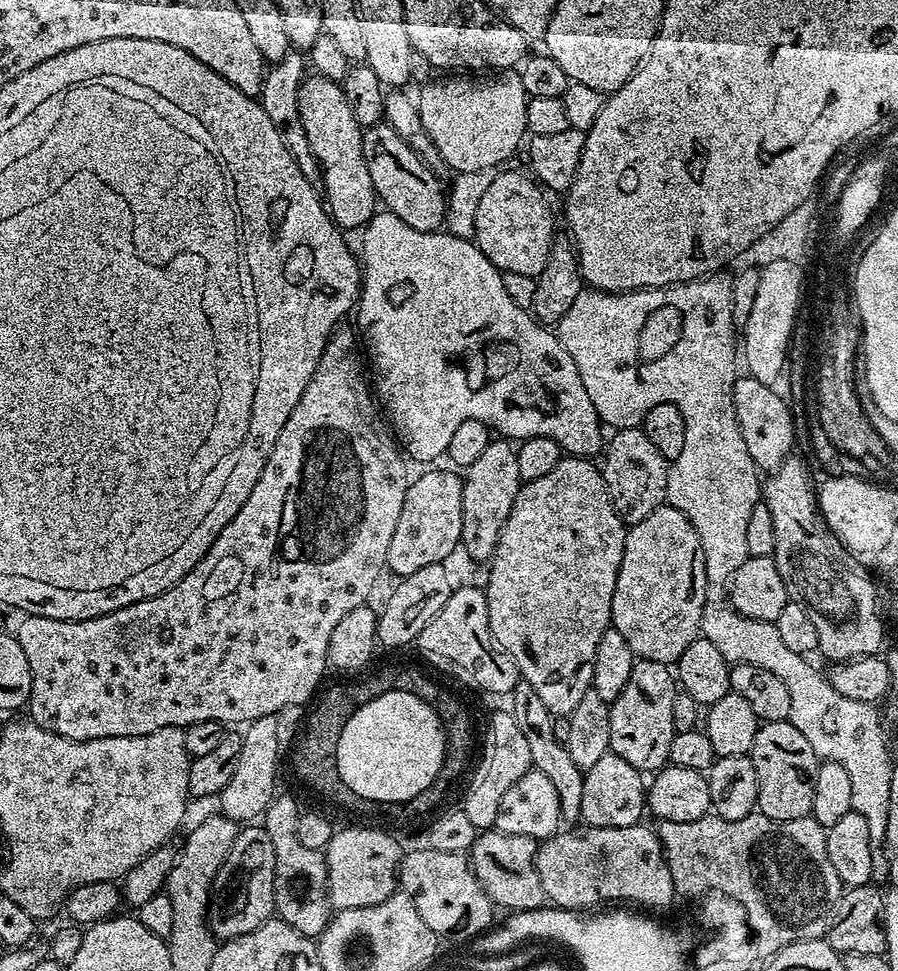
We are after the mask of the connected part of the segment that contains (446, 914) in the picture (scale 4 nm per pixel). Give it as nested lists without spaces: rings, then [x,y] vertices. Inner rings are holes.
[[[427,846],[416,848],[413,852],[405,851],[400,862],[398,884],[414,902],[414,906],[418,906],[418,914],[422,914],[422,922],[426,922],[426,926],[430,926],[430,930],[434,930],[437,937],[457,936],[460,942],[464,942],[493,927],[494,905],[492,899],[482,890],[478,878],[472,872],[469,857],[465,853],[443,852]]]

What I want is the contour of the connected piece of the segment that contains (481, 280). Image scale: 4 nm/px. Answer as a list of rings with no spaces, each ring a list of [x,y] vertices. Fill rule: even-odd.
[[[387,210],[377,211],[371,222],[364,225],[362,235],[364,241],[361,242],[360,248],[358,247],[358,256],[362,261],[362,279],[360,299],[354,312],[357,324],[355,327],[362,333],[362,344],[370,361],[370,376],[374,381],[375,399],[409,461],[417,460],[418,463],[424,464],[420,466],[428,466],[431,465],[428,464],[431,460],[436,460],[439,456],[443,457],[450,446],[450,437],[453,436],[454,429],[462,426],[462,422],[467,420],[482,422],[493,433],[512,442],[523,442],[537,436],[558,442],[561,450],[569,456],[596,458],[601,455],[606,444],[606,436],[600,433],[602,431],[600,416],[594,410],[594,402],[590,402],[590,394],[586,394],[586,386],[582,386],[582,374],[578,374],[578,366],[574,366],[574,358],[566,354],[566,346],[562,346],[562,342],[551,327],[541,324],[529,309],[517,306],[511,300],[510,294],[506,294],[506,286],[502,286],[500,269],[492,265],[490,258],[482,254],[482,250],[475,242],[462,236],[454,236],[447,230],[438,232],[414,230],[406,226],[406,222],[402,222],[393,212]]]

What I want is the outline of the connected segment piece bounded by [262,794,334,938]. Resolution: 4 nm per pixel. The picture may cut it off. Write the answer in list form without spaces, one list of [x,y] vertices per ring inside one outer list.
[[[277,795],[263,814],[262,826],[266,834],[270,834],[270,842],[274,842],[275,915],[294,926],[294,930],[298,930],[304,936],[316,938],[332,919],[334,909],[331,900],[328,899],[328,867],[324,861],[324,852],[310,850],[310,846],[302,846],[302,842],[298,842],[298,818],[301,811],[301,805],[296,805],[294,797]]]

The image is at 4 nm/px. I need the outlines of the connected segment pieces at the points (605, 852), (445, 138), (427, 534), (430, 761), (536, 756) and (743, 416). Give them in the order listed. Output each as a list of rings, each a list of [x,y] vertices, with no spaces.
[[[641,822],[634,826],[594,826],[593,828],[587,826],[572,826],[567,830],[561,830],[554,836],[548,837],[536,849],[536,869],[538,870],[538,878],[542,882],[542,890],[545,897],[549,901],[553,900],[557,909],[573,909],[573,910],[592,910],[597,906],[608,906],[611,900],[625,900],[625,905],[639,906],[644,910],[652,910],[648,908],[664,908],[671,900],[674,900],[674,889],[672,887],[672,879],[670,878],[670,870],[668,863],[664,857],[664,851],[660,845],[660,839],[656,837],[655,831],[651,827],[647,828],[647,823]]]
[[[519,71],[499,74],[452,74],[445,84],[433,82],[419,89],[418,103],[426,134],[446,154],[446,164],[453,173],[495,169],[508,160],[516,147],[526,140],[526,106],[529,96],[520,81]]]
[[[424,470],[420,477],[413,479],[409,483],[406,490],[406,498],[402,502],[402,514],[398,514],[398,526],[394,526],[394,538],[390,538],[390,550],[388,551],[388,563],[386,565],[387,571],[393,572],[393,577],[403,578],[410,574],[415,574],[417,570],[422,570],[426,566],[434,566],[435,564],[444,564],[447,561],[447,556],[451,554],[455,548],[461,547],[460,535],[462,534],[462,490],[464,489],[464,481],[455,471],[452,472],[428,472],[432,470]]]
[[[384,693],[364,701],[346,722],[338,741],[338,774],[362,798],[405,803],[422,794],[440,773],[445,743],[444,725],[433,705],[410,693]]]
[[[523,680],[516,684],[514,691],[510,694],[510,700],[512,700],[512,705],[510,705],[512,717],[521,727],[526,743],[529,744],[533,769],[546,774],[557,790],[561,819],[568,824],[577,823],[581,814],[583,771],[574,765],[574,760],[570,757],[563,741],[554,738],[552,713],[546,710],[542,698],[535,694],[534,688]]]
[[[741,375],[734,386],[734,414],[742,430],[742,442],[750,450],[750,458],[761,473],[772,473],[786,457],[793,455],[792,443],[796,440],[796,428],[792,425],[789,401],[778,398],[772,385],[758,382],[758,378]]]

